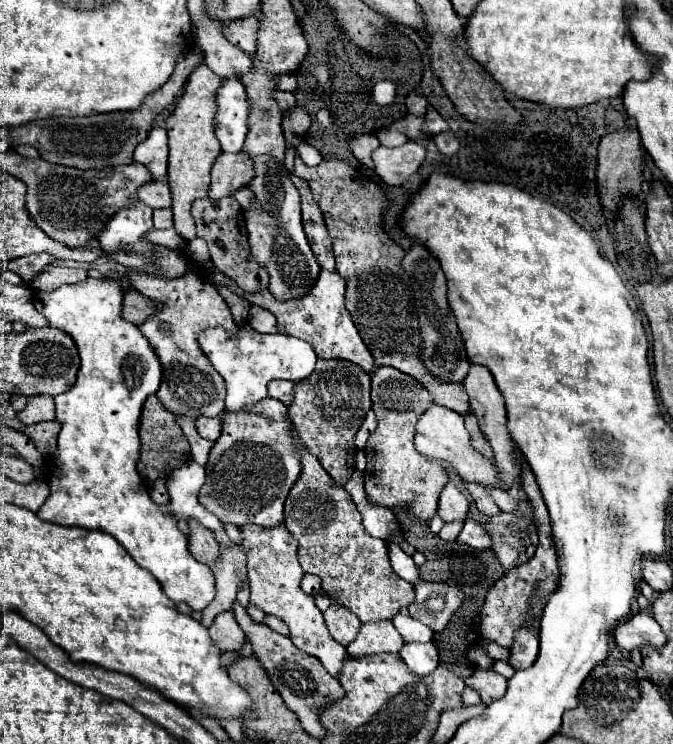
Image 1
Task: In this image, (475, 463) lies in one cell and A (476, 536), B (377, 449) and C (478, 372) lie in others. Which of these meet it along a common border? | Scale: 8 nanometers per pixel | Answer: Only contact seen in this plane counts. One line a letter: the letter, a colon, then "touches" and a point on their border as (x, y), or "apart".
A: apart
B: touches (414, 443)
C: touches (496, 473)

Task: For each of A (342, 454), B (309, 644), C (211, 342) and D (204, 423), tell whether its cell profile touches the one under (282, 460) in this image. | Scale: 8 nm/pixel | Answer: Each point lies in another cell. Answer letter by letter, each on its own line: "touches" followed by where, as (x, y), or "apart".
A: touches (291, 421)
B: touches (260, 525)
C: touches (247, 406)
D: touches (220, 429)

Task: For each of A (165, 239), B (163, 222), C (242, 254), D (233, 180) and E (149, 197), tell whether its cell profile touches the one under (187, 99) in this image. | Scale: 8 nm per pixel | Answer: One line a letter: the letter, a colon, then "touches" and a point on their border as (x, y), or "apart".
A: touches (179, 234)
B: touches (172, 217)
C: touches (192, 215)
D: touches (210, 173)
E: touches (170, 193)

